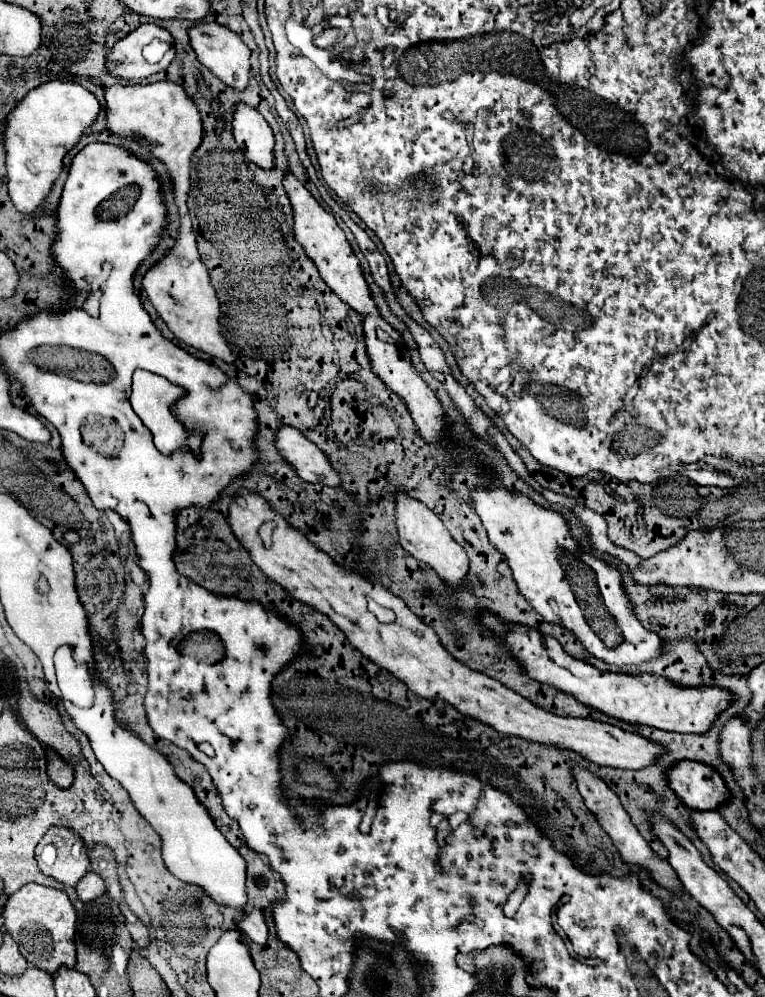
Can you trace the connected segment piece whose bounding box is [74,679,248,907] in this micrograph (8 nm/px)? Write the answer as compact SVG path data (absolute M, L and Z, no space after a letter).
M100 681L94 707L80 709L80 719L74 719L94 749L94 755L104 769L120 781L128 791L134 807L162 837L162 857L168 871L182 881L200 885L214 901L222 905L242 907L248 903L246 895L246 861L218 831L206 805L200 803L194 789L186 785L176 773L174 765L152 745L142 741L132 729L116 721L116 703L112 689Z

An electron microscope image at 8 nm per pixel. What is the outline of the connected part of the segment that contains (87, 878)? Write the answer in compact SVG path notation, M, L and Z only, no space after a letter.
M88 871L76 885L76 893L82 901L92 901L92 899L100 897L104 891L106 891L106 887L104 887L102 877L92 871Z

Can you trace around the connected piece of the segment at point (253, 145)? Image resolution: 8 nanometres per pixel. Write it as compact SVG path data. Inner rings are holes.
M238 105L234 113L234 139L248 161L262 169L274 167L274 135L266 119L248 105Z

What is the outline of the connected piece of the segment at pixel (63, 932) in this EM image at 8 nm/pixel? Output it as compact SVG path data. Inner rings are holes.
M26 883L20 891L8 897L4 905L4 927L14 937L28 963L48 969L50 973L54 973L60 965L76 965L76 909L64 891L38 883Z

